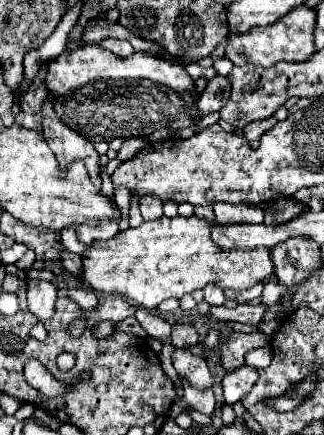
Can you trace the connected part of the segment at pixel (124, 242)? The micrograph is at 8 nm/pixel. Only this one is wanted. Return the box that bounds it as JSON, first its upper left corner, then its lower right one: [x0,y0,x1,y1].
[81,215,275,309]

